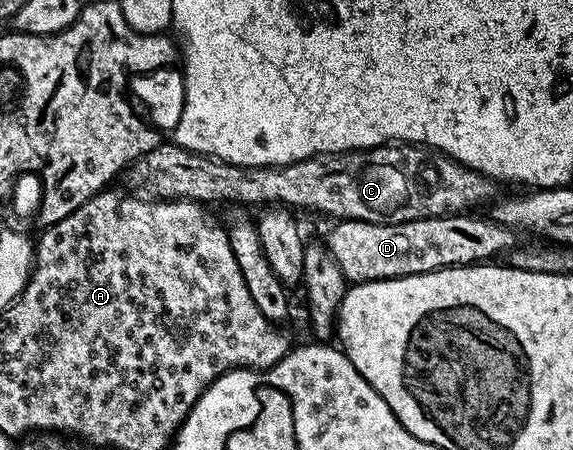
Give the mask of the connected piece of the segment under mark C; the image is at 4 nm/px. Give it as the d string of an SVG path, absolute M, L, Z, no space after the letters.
M165 140L160 146L151 148L151 152L135 159L132 166L124 171L124 178L125 186L129 189L126 191L134 198L184 200L202 204L242 202L245 206L256 208L266 204L280 204L285 208L299 206L303 210L330 214L333 220L350 218L371 224L403 224L420 218L444 218L450 214L472 211L472 206L481 206L489 201L492 203L498 197L498 183L494 179L420 144L386 144L372 146L369 150L347 150L344 154L304 158L286 166L240 166L188 150L172 140Z

